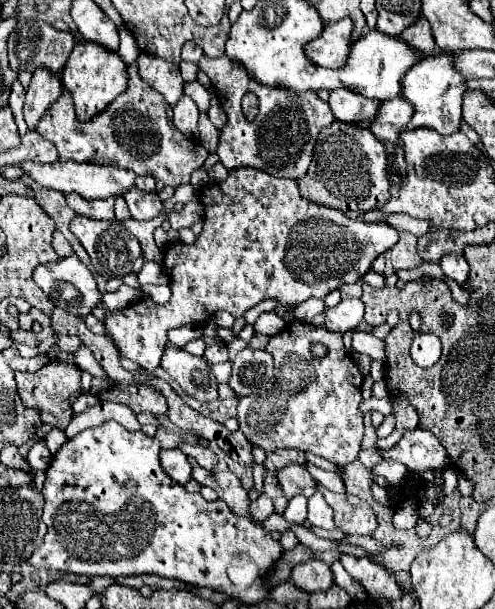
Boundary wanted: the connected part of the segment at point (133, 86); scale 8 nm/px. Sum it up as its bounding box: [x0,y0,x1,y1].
[36,63,208,185]

